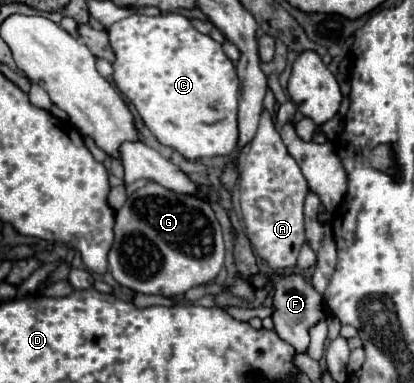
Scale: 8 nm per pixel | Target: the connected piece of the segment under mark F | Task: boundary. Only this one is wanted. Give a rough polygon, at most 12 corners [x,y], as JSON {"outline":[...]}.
{"outline":[[301,274],[269,276],[273,324],[297,352],[325,318],[323,296]]}

